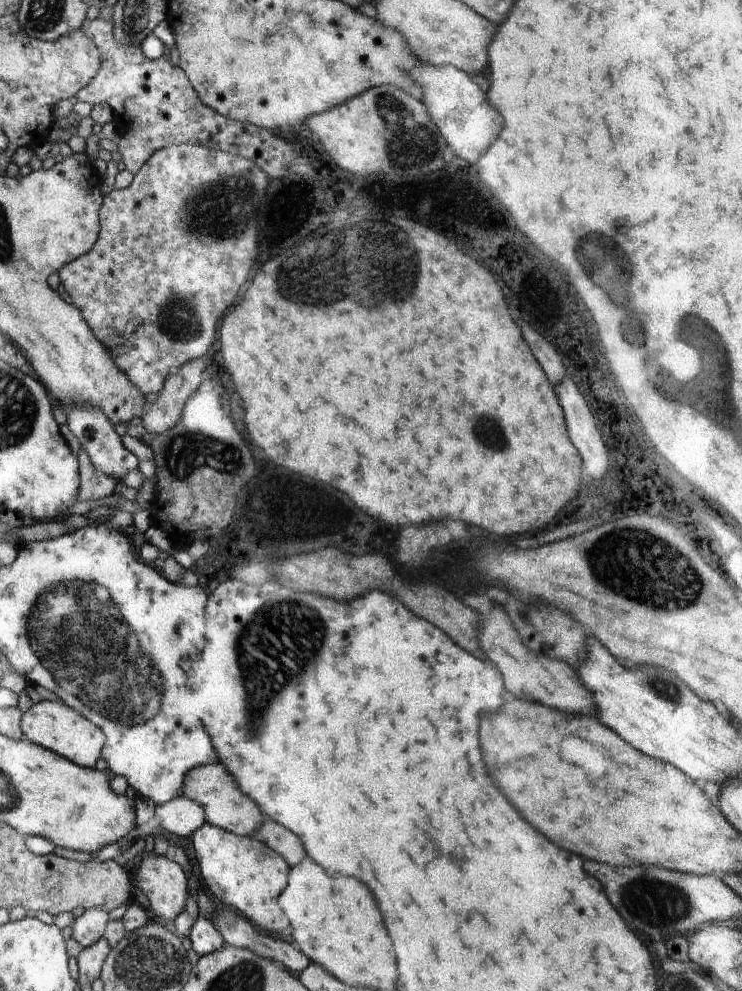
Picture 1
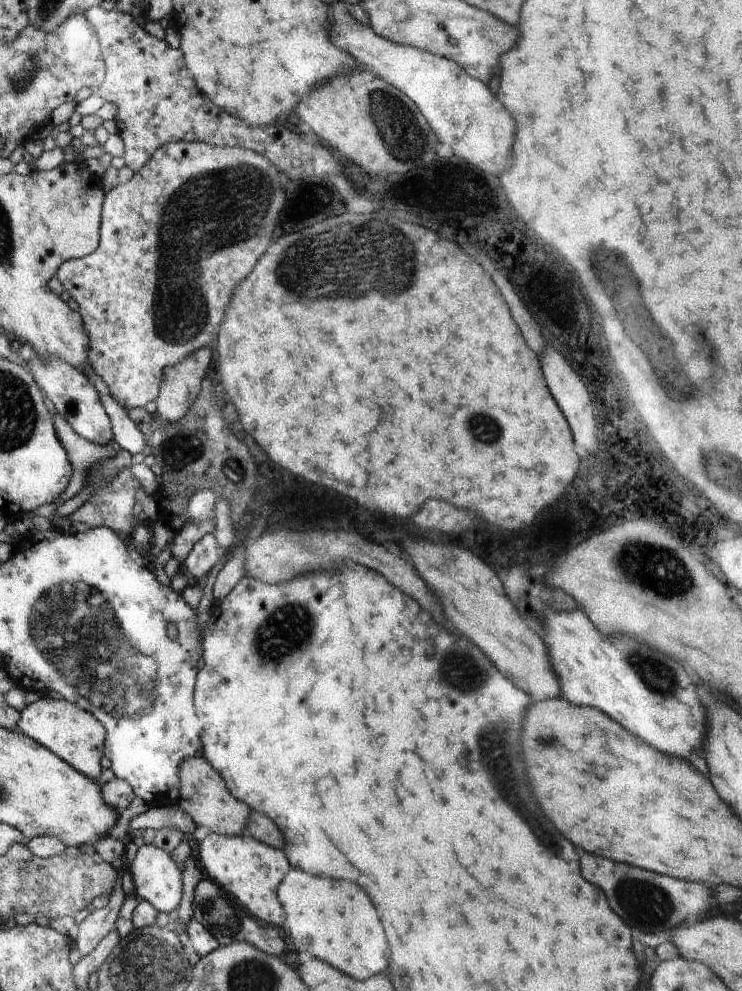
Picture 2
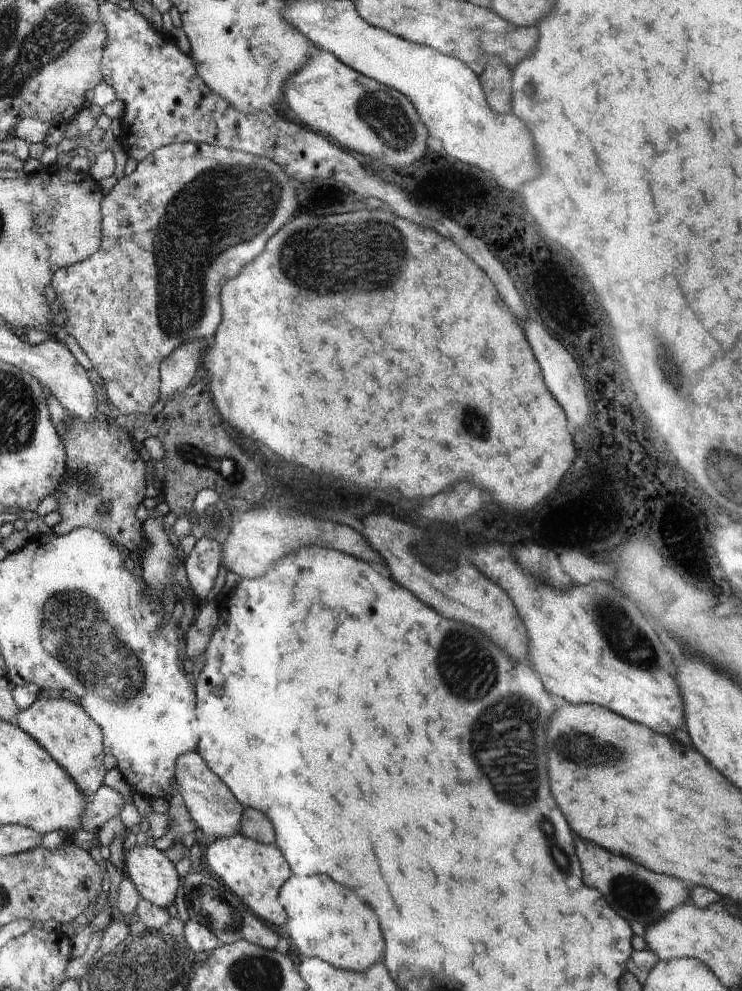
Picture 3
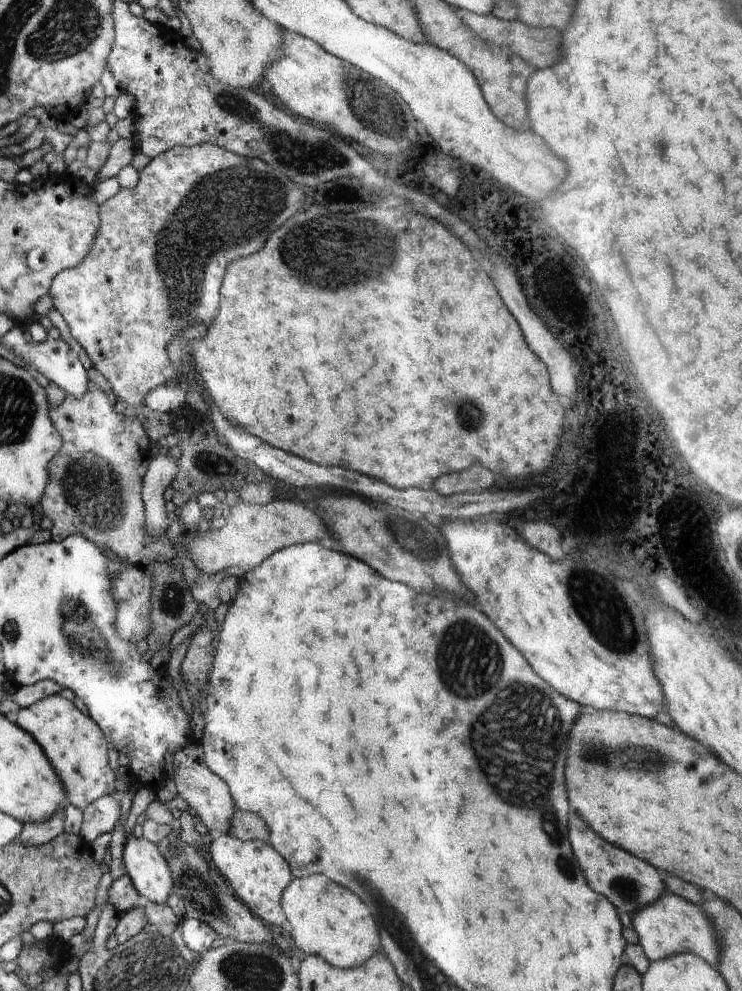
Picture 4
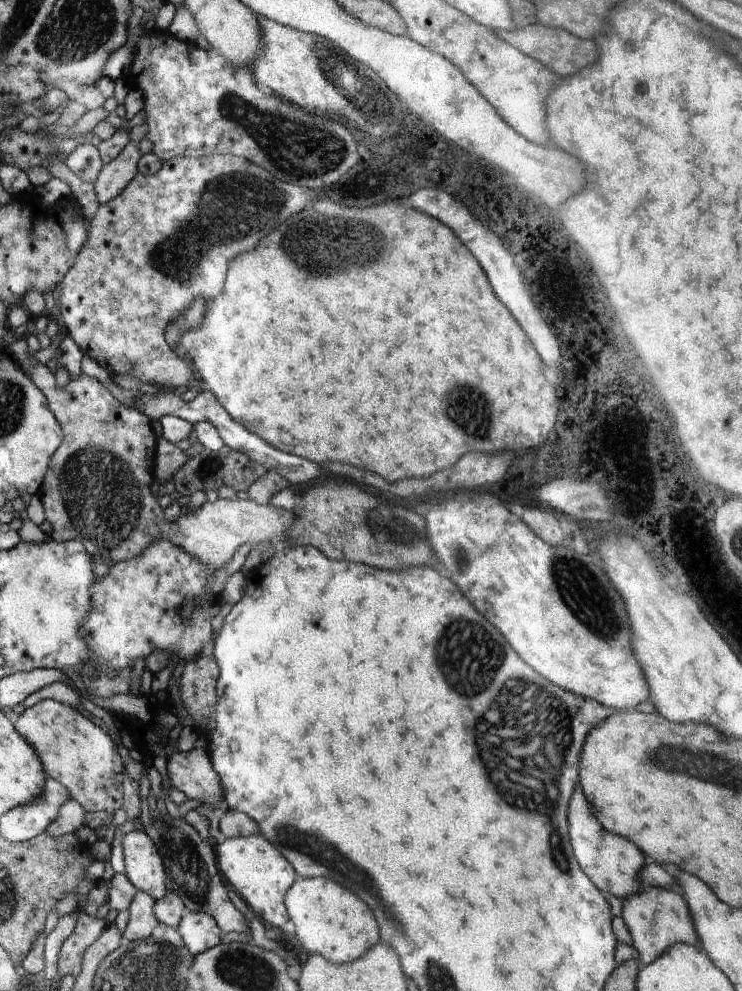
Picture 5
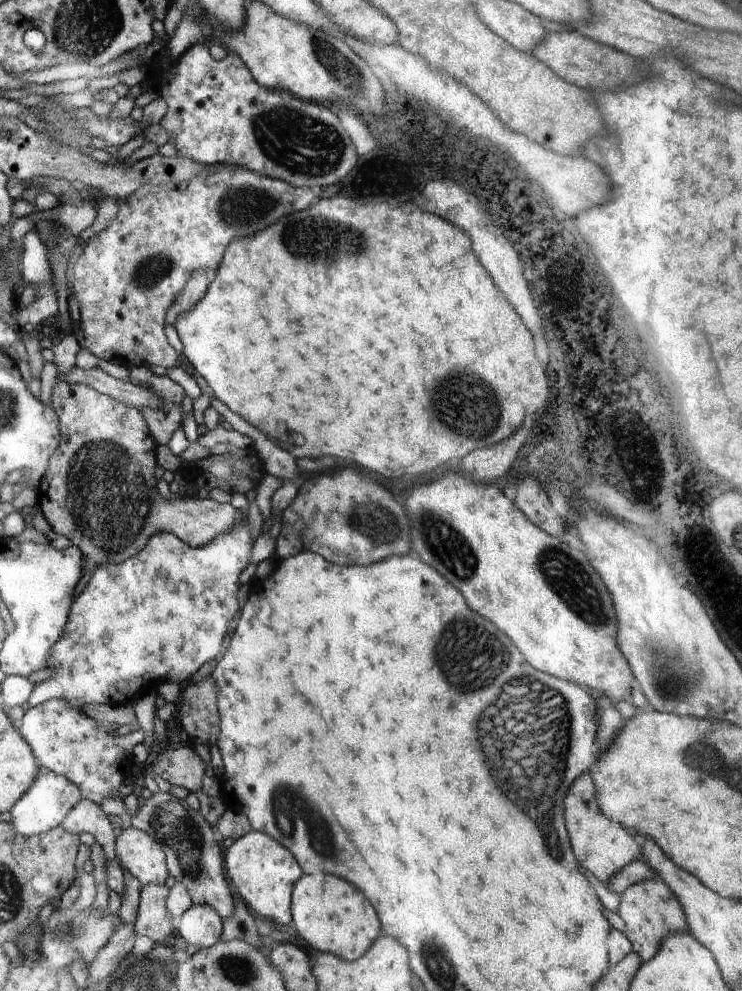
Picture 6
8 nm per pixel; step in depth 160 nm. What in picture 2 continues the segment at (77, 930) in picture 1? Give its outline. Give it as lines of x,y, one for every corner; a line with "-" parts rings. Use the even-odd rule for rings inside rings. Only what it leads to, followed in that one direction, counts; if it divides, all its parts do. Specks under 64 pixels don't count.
122,881
116,882
107,906
95,910
79,925
76,947
82,957
89,955
99,942
115,927
121,906
125,899

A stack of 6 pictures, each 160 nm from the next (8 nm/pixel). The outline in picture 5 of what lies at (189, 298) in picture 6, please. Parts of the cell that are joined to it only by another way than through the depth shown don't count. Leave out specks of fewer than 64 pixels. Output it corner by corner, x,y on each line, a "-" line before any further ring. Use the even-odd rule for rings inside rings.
196,297
193,304
165,328
164,336
172,350
176,350
176,347
180,344
181,336
186,331
201,327
207,303
202,300
202,297

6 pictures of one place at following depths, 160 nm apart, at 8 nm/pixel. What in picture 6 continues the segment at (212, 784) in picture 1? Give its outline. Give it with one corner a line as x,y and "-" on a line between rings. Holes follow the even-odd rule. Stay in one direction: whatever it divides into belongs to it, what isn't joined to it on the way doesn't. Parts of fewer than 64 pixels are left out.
168,746
159,754
152,755
149,765
151,771
172,785
183,786
195,794
202,789
205,763
194,749

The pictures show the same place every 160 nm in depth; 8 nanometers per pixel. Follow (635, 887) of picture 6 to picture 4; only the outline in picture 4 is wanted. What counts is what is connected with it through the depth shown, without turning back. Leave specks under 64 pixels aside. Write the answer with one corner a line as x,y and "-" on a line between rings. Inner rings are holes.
664,890
661,897
658,897
652,905
648,905
631,917
633,929
639,938
639,945
645,950
645,955
650,962
688,951
717,968
719,943
713,923
710,918
706,918
706,914
698,906
690,904
688,900

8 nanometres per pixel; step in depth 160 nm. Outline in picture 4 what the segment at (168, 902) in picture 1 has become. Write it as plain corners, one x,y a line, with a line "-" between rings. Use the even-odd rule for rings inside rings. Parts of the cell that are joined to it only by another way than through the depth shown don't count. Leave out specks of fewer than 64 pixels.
129,835
123,844
123,859
127,875
133,879
142,900
166,903
173,888
173,878
156,844
145,837

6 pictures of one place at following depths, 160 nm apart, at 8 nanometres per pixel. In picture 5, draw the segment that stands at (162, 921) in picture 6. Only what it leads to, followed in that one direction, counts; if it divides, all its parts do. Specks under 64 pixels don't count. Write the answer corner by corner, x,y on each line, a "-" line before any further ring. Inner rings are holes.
137,890
129,912
129,921
122,932
123,941
128,943
144,942
150,938
158,922
153,913
154,900
147,892

